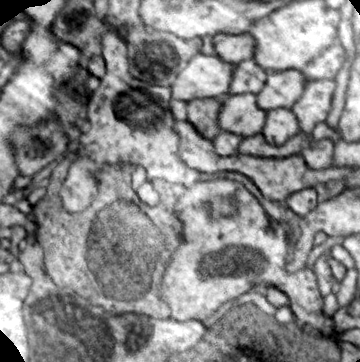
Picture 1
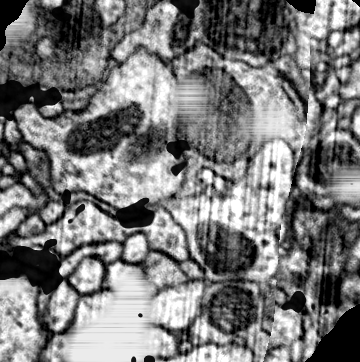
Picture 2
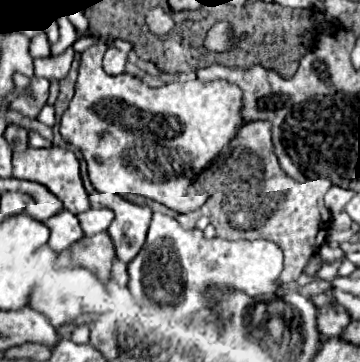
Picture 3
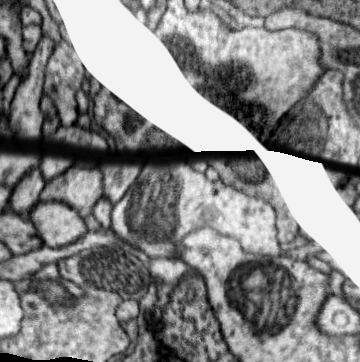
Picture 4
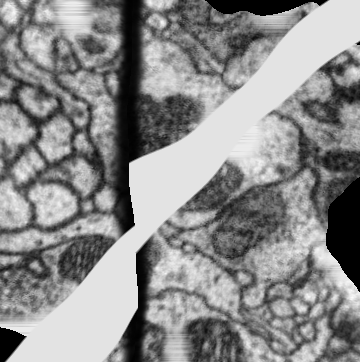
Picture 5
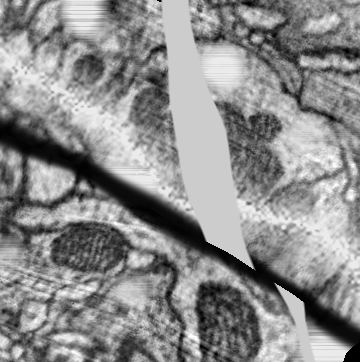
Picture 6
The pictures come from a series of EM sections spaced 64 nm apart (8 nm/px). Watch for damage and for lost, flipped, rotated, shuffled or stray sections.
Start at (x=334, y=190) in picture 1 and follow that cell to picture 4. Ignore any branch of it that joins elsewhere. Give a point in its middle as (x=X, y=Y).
(x=51, y=121)

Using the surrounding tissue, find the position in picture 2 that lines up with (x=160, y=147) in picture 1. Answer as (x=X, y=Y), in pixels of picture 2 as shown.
(x=205, y=224)

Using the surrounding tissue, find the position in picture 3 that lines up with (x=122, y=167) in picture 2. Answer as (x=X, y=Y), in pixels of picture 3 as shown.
(x=125, y=158)

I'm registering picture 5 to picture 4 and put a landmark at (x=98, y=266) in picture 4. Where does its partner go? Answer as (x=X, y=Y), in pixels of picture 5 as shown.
(x=82, y=256)

